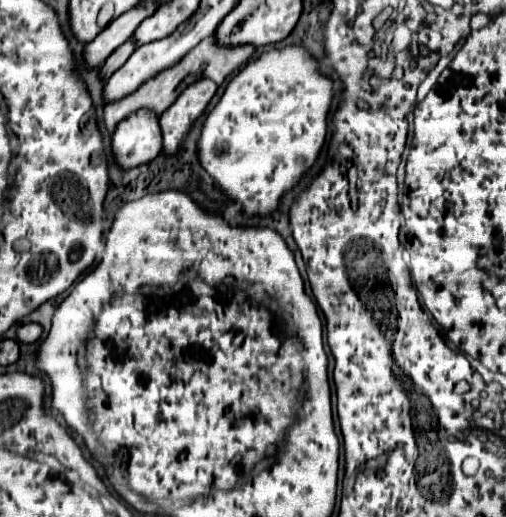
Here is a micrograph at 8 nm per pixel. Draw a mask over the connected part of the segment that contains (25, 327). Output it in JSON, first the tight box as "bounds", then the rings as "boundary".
{"bounds":[17,322,43,344],"boundary":[[[25,322],[25,324],[21,324],[21,326],[17,328],[17,338],[19,338],[21,342],[31,344],[31,342],[39,340],[41,332],[43,332],[43,328],[41,328],[39,324],[35,324],[35,322]]]}

